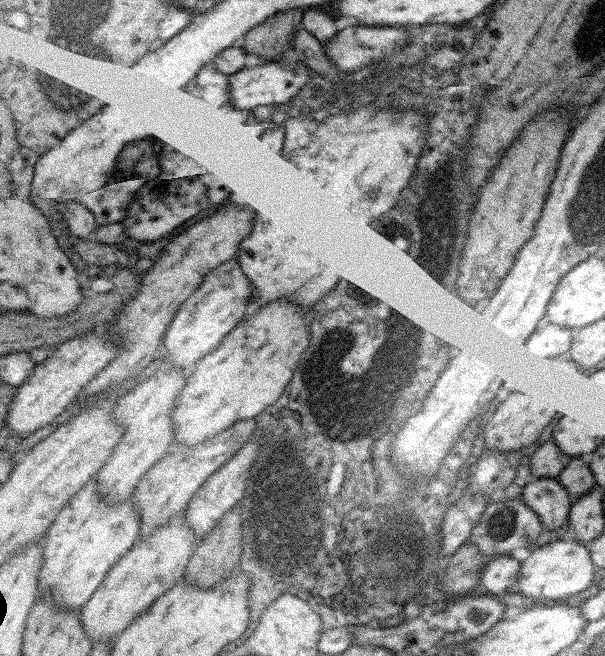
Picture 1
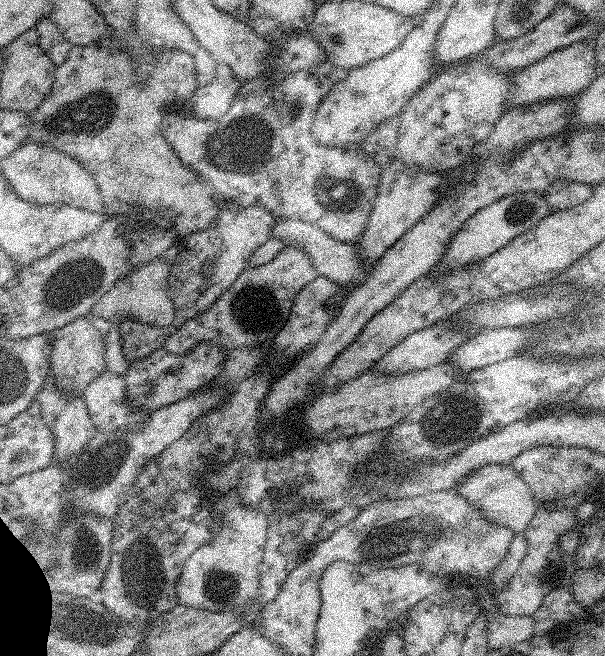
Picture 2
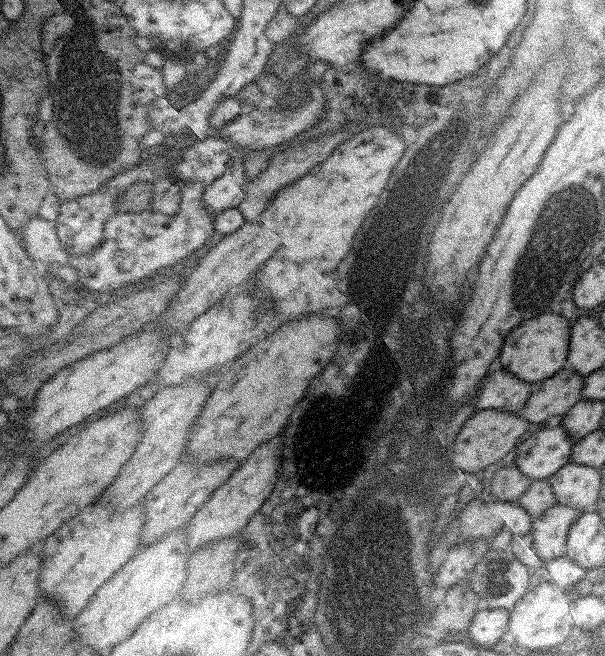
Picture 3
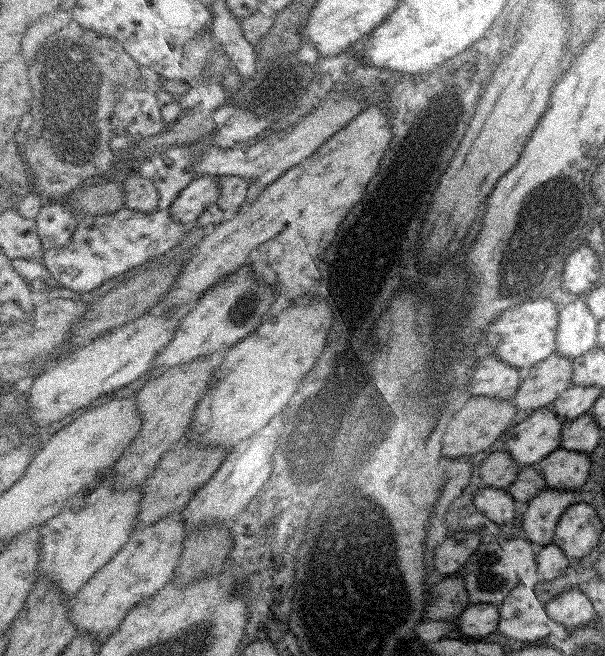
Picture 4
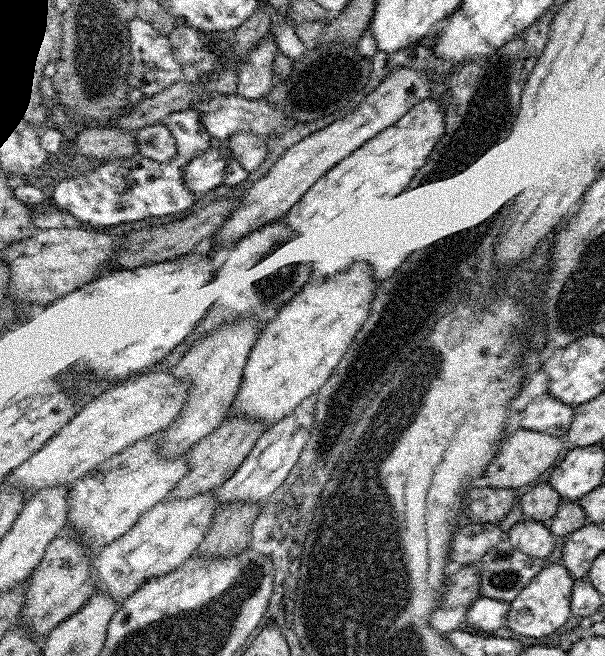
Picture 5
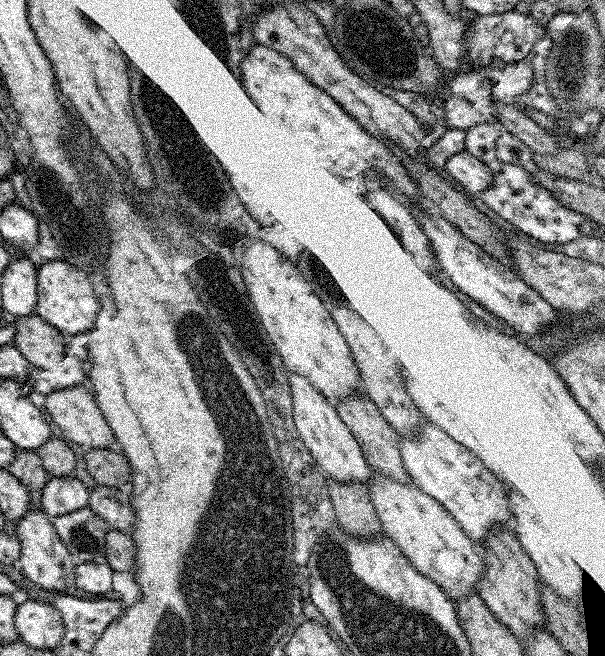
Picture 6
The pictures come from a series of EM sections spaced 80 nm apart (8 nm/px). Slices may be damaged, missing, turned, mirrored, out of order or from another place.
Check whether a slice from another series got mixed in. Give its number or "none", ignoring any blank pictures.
2

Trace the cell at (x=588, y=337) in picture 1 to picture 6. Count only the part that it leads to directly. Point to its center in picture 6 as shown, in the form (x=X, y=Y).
(x=42, y=346)

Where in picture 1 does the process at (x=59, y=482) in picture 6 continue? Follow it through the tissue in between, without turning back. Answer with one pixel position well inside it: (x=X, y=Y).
(x=546, y=497)

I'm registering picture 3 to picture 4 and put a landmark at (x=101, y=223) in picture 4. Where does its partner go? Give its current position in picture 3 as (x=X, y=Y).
(x=119, y=223)

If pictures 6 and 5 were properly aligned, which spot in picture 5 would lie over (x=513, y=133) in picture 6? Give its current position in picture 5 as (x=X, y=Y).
(x=149, y=123)

